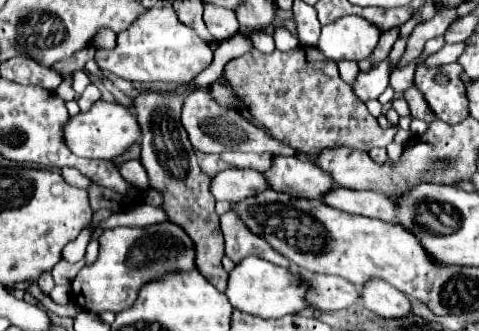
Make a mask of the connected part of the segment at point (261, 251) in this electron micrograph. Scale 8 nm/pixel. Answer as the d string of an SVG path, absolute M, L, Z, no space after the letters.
M233 211L221 215L221 231L225 237L225 255L233 263L239 263L239 259L243 259L243 257L255 255L273 265L279 265L285 269L289 267L289 261L283 255L279 255L277 251L273 251L265 239L251 235L251 231L247 231L247 227L243 227L243 223L239 223L239 217Z

